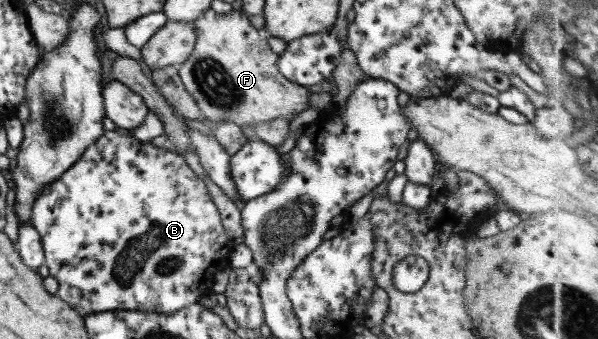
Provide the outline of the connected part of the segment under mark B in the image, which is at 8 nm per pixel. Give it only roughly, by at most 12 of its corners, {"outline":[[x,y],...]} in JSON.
{"outline":[[103,131],[31,204],[81,316],[173,314],[235,245],[185,159]]}

